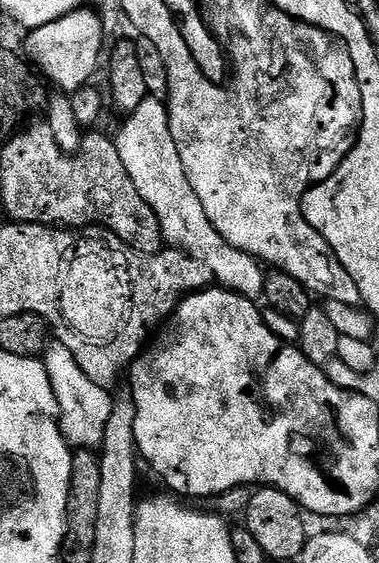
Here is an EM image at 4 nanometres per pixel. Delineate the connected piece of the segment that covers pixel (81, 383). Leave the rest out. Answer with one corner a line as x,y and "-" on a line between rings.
52,343
45,348
42,360
50,375
50,383
54,387
54,395
60,408
60,430
69,446
76,449
91,449
104,444
104,435
108,432
108,424
112,418
113,394
107,389
98,387
82,367
78,367
78,359
65,345

